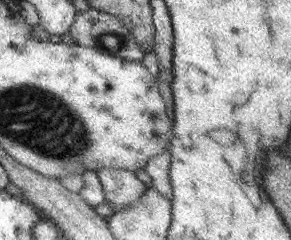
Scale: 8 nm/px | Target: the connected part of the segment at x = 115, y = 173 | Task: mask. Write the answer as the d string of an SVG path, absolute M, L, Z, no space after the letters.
M100 168L97 177L103 192L103 200L110 205L113 212L120 212L125 206L136 202L146 189L145 184L133 172L120 168Z

